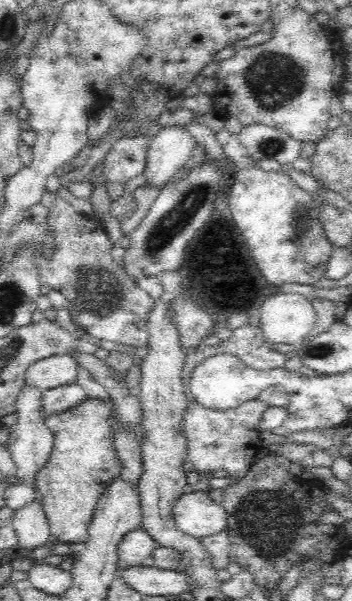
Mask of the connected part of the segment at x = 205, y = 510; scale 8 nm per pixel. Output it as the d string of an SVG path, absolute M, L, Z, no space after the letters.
M209 491L184 493L174 505L172 516L180 532L198 541L227 527L226 511L210 499Z

